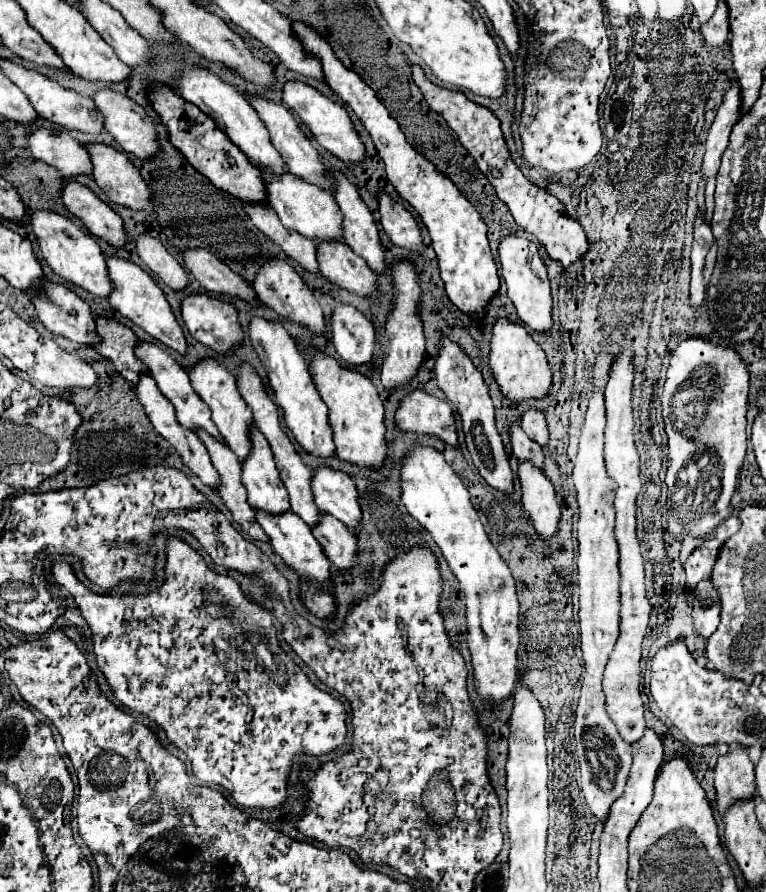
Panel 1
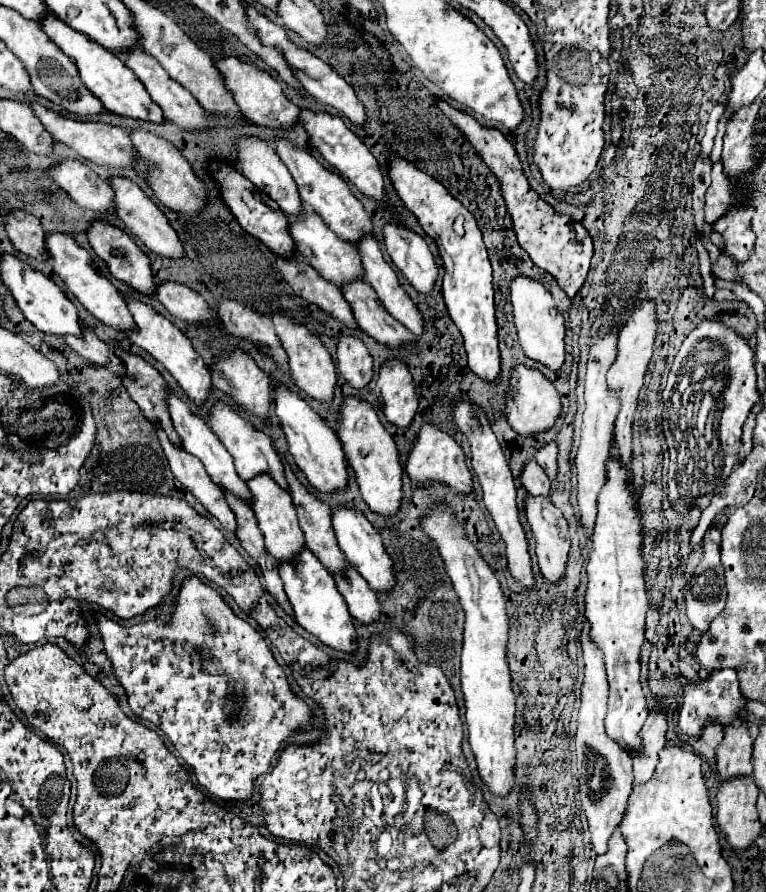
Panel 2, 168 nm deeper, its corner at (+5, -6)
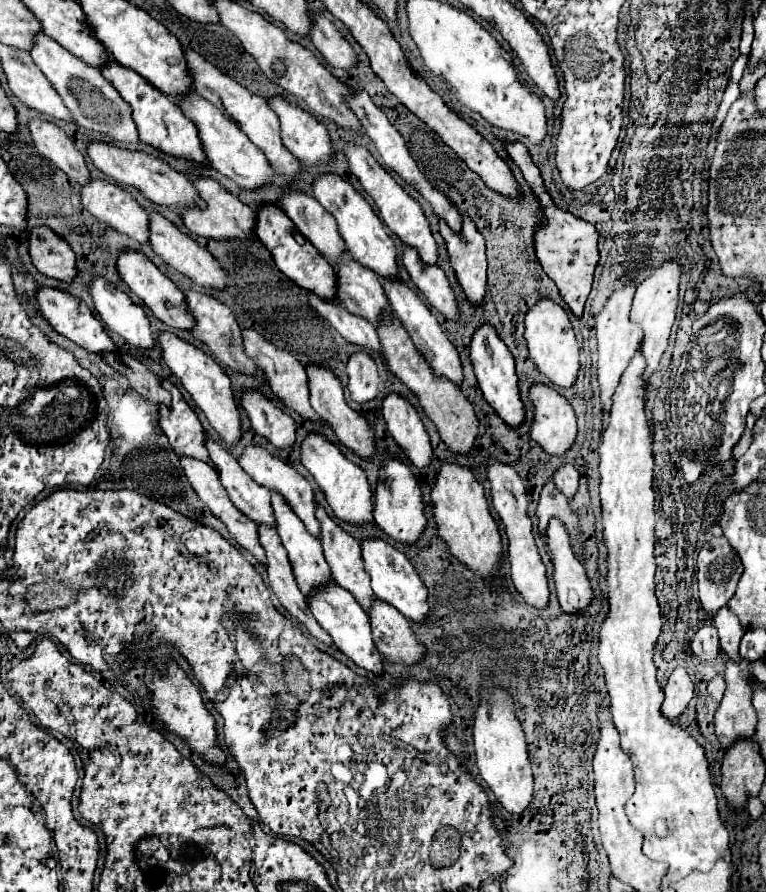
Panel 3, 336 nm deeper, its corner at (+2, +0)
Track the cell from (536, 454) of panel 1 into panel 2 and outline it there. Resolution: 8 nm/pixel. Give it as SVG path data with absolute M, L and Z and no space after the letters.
M534 459L524 465L524 473L520 479L530 497L550 497L550 479Z

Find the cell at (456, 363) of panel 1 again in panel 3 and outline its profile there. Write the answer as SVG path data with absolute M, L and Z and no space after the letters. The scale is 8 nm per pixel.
M487 457L487 477L491 481L491 497L493 497L493 507L497 515L501 517L505 525L505 533L509 539L509 563L511 563L511 579L515 589L523 595L523 599L537 607L543 609L549 603L549 589L547 589L547 577L545 577L545 565L539 557L535 537L531 533L531 519L527 515L527 491L523 485L523 479L515 473L513 467L507 463L501 463L493 457Z

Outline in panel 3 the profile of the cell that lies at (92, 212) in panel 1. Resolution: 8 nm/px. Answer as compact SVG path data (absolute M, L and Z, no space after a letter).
M123 249L121 255L117 257L117 271L119 271L119 277L153 311L153 315L157 319L161 319L163 323L167 323L169 327L175 327L175 329L189 329L189 327L193 327L193 315L189 315L189 311L185 311L183 291L179 291L175 287L175 283L171 279L167 279L151 263L151 259L145 253L141 253L137 249Z

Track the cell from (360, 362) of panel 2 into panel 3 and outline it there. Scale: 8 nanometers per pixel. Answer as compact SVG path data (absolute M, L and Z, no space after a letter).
M357 351L349 357L347 363L347 375L349 375L349 391L353 401L369 401L377 397L377 385L379 385L379 375L377 375L377 365L371 359L369 353Z

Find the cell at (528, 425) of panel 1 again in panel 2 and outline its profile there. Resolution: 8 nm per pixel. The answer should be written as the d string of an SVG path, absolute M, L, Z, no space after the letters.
M554 443L542 447L542 449L538 451L538 455L536 455L536 463L546 471L546 475L548 475L552 481L554 481L554 477L556 477L556 473L558 473L558 463L556 463L556 459L558 459L558 449L556 449Z

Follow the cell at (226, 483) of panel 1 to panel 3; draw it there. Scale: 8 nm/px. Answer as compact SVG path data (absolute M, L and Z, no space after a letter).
M265 523L259 525L259 543L267 553L267 571L269 571L269 587L279 597L279 603L287 609L289 615L293 615L297 621L301 621L311 635L315 635L325 645L333 645L325 629L313 619L303 593L299 591L293 571L289 571L289 559L285 559L285 549L281 547L281 541L277 539L275 527L269 527Z

